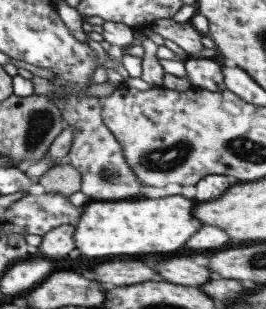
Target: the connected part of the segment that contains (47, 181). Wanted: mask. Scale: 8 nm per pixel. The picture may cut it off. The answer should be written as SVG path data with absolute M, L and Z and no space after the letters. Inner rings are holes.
M68 162L50 167L37 181L46 193L70 196L81 190L81 174Z

